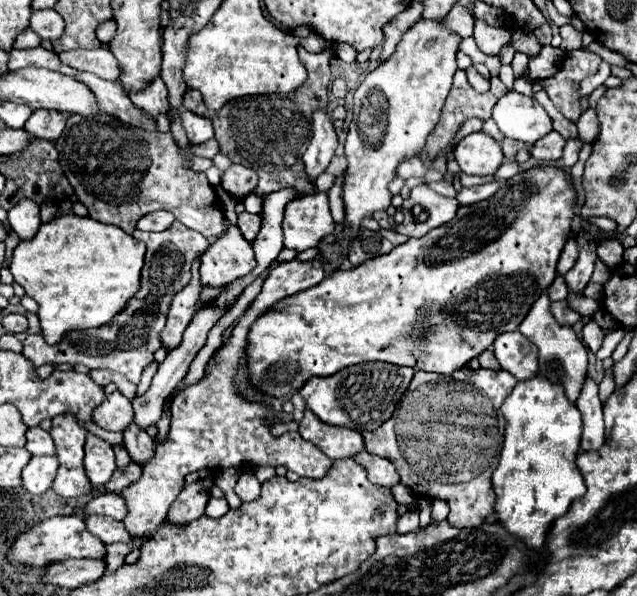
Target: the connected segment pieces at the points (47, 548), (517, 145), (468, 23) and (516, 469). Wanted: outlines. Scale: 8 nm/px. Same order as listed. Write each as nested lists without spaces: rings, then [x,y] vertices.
[[[77,514],[55,516],[55,518],[49,518],[45,522],[39,522],[31,530],[19,534],[19,538],[15,540],[15,544],[11,548],[9,560],[13,564],[29,564],[29,566],[43,568],[49,562],[61,562],[67,558],[89,558],[89,560],[105,558],[105,544],[99,542],[99,538],[95,538],[95,534],[91,534],[87,530],[83,516],[77,522],[75,522],[75,518],[79,518],[79,516]]]
[[[503,140],[503,142],[501,142],[501,150],[503,150],[507,162],[515,162],[515,154],[517,154],[519,150],[531,150],[531,146],[533,146],[533,144],[523,144],[523,142],[519,142],[519,140]]]
[[[455,6],[453,10],[451,10],[451,14],[447,16],[447,18],[443,18],[445,20],[445,28],[449,28],[449,30],[453,30],[455,34],[459,34],[461,38],[467,38],[467,36],[473,36],[473,16],[469,14],[469,10],[467,8],[463,8],[463,6]]]
[[[533,376],[517,382],[513,394],[509,394],[501,406],[507,426],[501,460],[493,472],[493,488],[497,494],[495,512],[511,534],[525,540],[525,544],[537,552],[543,550],[545,534],[553,520],[563,516],[571,502],[585,494],[585,482],[575,464],[579,444],[581,450],[599,450],[599,446],[603,446],[603,404],[599,400],[599,384],[591,376],[583,382],[583,390],[575,404],[567,402],[563,386],[547,382],[543,376]]]

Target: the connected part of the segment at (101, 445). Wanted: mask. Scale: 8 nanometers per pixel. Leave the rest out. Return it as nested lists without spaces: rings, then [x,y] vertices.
[[[87,432],[87,444],[85,444],[85,470],[91,484],[95,486],[109,482],[111,474],[115,472],[113,446],[91,432]]]

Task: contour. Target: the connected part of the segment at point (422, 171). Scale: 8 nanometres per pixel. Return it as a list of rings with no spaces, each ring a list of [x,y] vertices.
[[[415,156],[415,158],[409,158],[409,160],[405,160],[403,164],[399,164],[397,174],[399,174],[401,178],[411,178],[411,176],[415,176],[415,178],[425,178],[427,166],[419,160],[419,156]]]

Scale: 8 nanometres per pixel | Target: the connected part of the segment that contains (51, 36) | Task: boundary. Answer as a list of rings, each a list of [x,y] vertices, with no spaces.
[[[37,10],[31,16],[31,30],[35,30],[41,40],[57,42],[57,38],[63,36],[61,32],[65,30],[65,24],[55,10]]]

